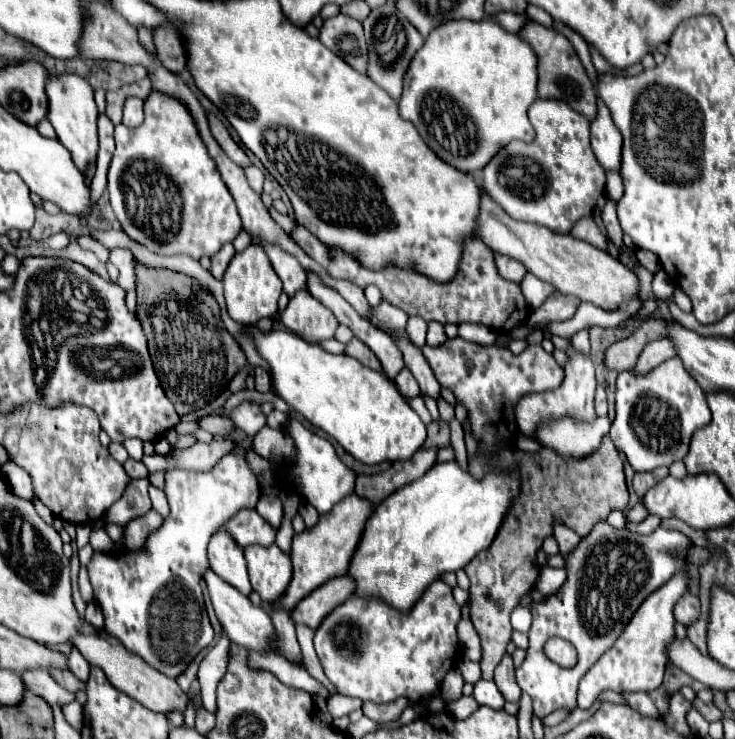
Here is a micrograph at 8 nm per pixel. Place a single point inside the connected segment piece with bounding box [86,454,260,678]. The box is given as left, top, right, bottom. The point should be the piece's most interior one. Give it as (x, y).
(152, 602)

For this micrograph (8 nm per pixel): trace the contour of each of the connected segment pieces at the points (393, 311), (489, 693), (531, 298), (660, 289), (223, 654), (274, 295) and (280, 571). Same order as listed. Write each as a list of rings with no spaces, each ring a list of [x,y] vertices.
[[[382,302],[376,310],[376,318],[372,318],[370,322],[374,326],[384,326],[384,328],[392,328],[392,330],[404,330],[406,328],[406,322],[408,322],[408,314],[402,312],[400,308],[388,304],[388,302]]]
[[[480,680],[478,684],[474,684],[474,694],[472,696],[476,698],[476,702],[480,706],[490,706],[494,710],[500,710],[504,706],[504,702],[506,702],[502,698],[500,690],[496,688],[496,684],[488,682],[488,680]]]
[[[526,272],[524,282],[520,282],[520,288],[522,288],[522,294],[526,296],[528,306],[532,306],[532,310],[536,310],[548,296],[552,296],[556,292],[556,288],[552,284],[538,280],[532,272]]]
[[[658,270],[658,272],[654,274],[652,288],[654,288],[656,298],[660,298],[660,300],[668,300],[668,298],[672,298],[676,286],[674,286],[674,282],[668,278],[668,274],[666,274],[664,270]]]
[[[222,630],[214,648],[202,658],[200,670],[198,670],[202,702],[204,702],[204,708],[212,714],[216,714],[216,684],[226,674],[226,666],[228,666],[228,648],[230,648],[230,640]]]
[[[250,244],[244,252],[234,254],[224,278],[224,296],[228,304],[228,314],[232,316],[234,322],[242,326],[256,324],[264,316],[274,316],[278,312],[278,298],[282,294],[280,278],[272,270],[272,262],[268,262],[268,254],[264,252],[262,246]]]
[[[272,544],[246,546],[244,558],[248,564],[254,592],[258,592],[264,602],[276,602],[276,598],[284,594],[284,586],[288,586],[292,578],[290,556],[276,544]]]

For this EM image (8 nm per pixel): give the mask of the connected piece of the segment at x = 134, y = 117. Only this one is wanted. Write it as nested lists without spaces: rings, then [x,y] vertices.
[[[130,96],[126,98],[124,102],[124,118],[122,118],[122,124],[128,126],[128,128],[136,128],[144,122],[144,100],[136,98],[136,96]]]

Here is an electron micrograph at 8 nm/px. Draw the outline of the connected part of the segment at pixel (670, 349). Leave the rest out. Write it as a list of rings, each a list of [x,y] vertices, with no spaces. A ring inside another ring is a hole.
[[[668,338],[654,340],[654,342],[650,342],[642,350],[642,354],[640,354],[638,364],[636,364],[634,370],[640,372],[640,374],[644,374],[644,372],[652,370],[652,366],[658,366],[660,362],[664,362],[668,358],[674,358],[674,356],[676,356],[676,346],[674,346],[672,340],[668,340]]]

